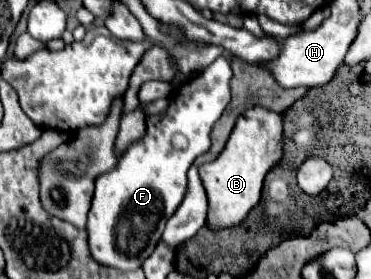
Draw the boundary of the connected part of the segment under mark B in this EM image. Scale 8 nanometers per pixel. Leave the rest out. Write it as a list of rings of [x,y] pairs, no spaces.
[[[248,108],[244,114],[234,124],[232,136],[228,138],[228,144],[220,152],[220,156],[208,164],[200,166],[200,178],[204,182],[206,194],[208,194],[208,224],[212,230],[216,228],[228,228],[234,224],[240,224],[248,212],[260,202],[260,192],[262,192],[262,182],[266,174],[276,168],[282,160],[282,114],[278,112],[268,112],[268,108]]]

